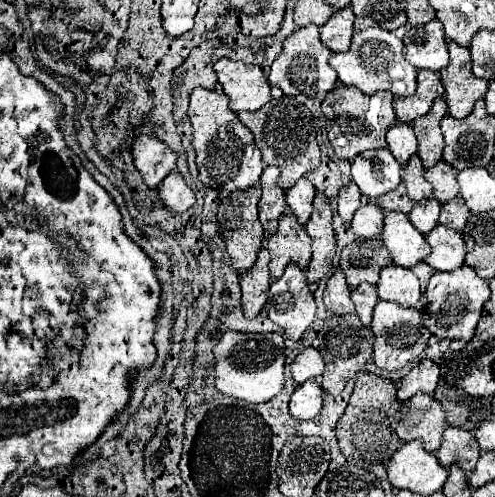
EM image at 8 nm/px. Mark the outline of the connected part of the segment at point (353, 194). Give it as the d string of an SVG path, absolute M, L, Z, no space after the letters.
M354 183L340 187L340 191L338 191L338 215L344 221L350 221L354 217L354 211L362 205L360 197L362 197L362 193L358 191L358 187L354 187Z

